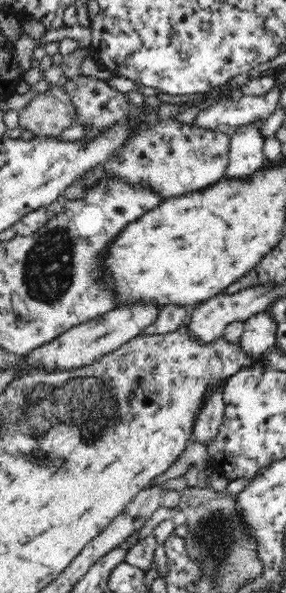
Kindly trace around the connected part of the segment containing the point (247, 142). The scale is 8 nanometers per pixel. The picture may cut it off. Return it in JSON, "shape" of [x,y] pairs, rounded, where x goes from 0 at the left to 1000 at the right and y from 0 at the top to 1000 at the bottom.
{"shape":[[[923,202],[846,211],[804,231],[790,298],[836,300],[920,283],[934,266],[913,212]]]}

